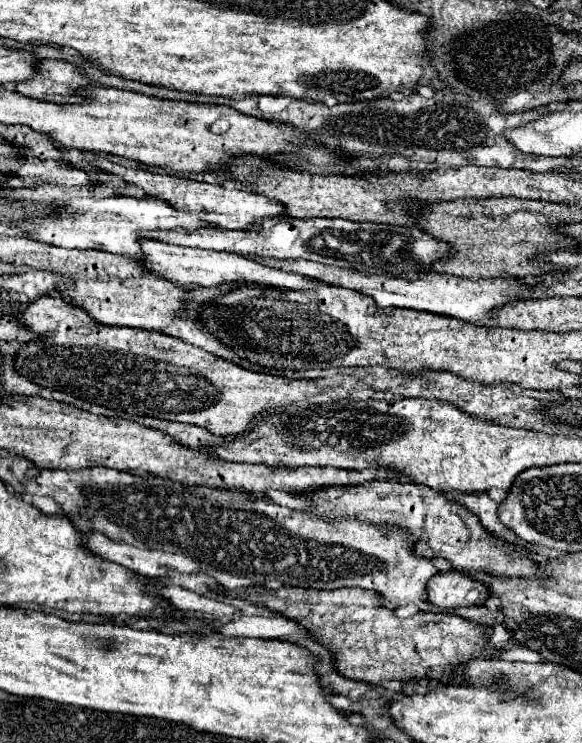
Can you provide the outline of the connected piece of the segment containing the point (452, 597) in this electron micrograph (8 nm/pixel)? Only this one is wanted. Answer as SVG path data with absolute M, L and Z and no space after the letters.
M462 572L436 574L428 582L428 602L442 610L456 606L480 606L488 598L488 588Z

